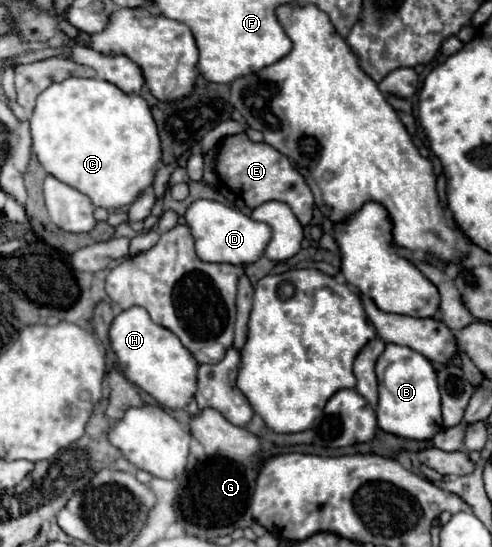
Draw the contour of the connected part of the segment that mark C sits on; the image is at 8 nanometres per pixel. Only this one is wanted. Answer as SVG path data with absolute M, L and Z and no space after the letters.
M66 78L46 88L30 118L32 150L42 168L64 184L86 194L94 206L116 210L132 204L146 188L152 186L162 160L158 130L150 106L140 94L126 94L118 86L100 78Z

